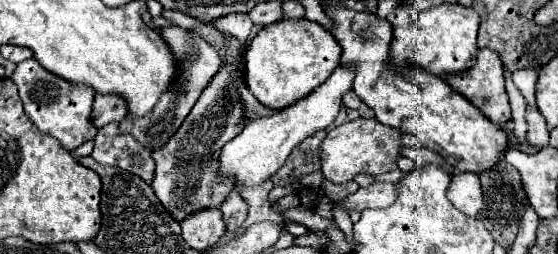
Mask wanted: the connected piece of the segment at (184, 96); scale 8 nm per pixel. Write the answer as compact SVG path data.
M181 26L163 28L161 36L169 44L169 48L175 52L175 58L179 60L179 76L177 76L175 84L167 90L167 94L161 96L159 104L155 104L155 108L151 110L151 114L143 116L139 120L127 120L125 118L121 122L121 128L119 128L123 134L131 134L143 146L149 146L153 152L159 150L163 144L167 144L169 138L179 130L179 126L183 124L185 116L191 112L193 104L197 102L197 96L203 92L203 88L209 84L209 80L221 68L221 58L217 56L215 48L211 44L207 44L201 36L189 34Z

